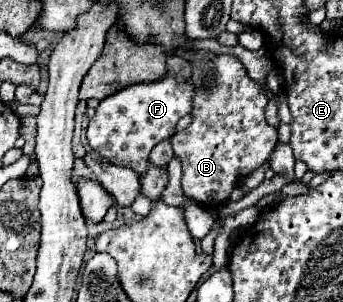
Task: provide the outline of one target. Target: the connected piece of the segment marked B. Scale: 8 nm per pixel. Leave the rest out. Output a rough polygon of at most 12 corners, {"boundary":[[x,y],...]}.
{"boundary":[[237,58],[193,60],[193,122],[171,144],[183,194],[217,206],[277,130]]}

